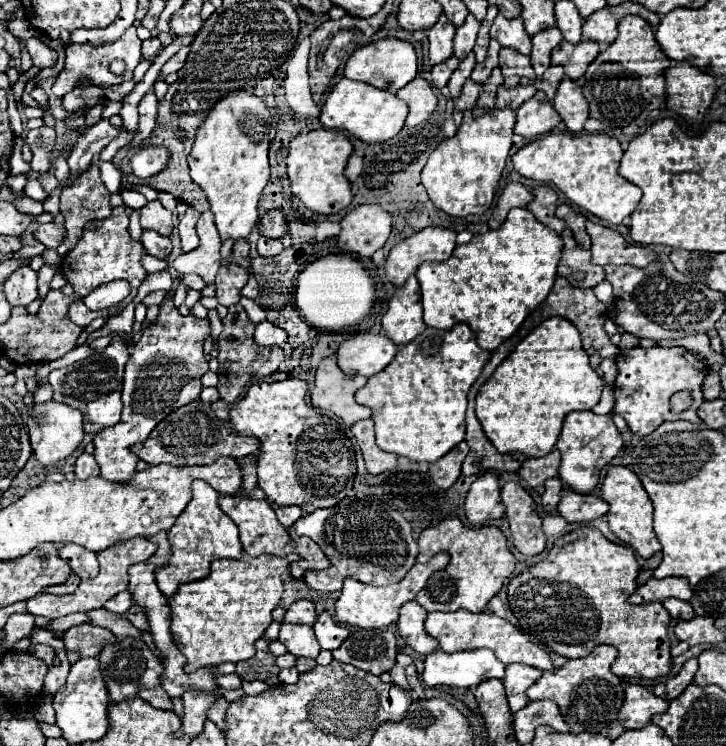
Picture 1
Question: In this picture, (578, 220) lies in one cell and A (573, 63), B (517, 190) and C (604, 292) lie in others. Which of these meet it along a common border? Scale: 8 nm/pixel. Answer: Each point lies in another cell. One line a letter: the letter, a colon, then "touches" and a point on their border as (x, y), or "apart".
A: apart
B: apart
C: apart

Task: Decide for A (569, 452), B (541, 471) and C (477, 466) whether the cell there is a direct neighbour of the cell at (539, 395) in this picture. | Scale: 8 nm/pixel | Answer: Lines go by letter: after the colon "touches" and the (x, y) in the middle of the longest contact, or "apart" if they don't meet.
A: touches (563, 422)
B: touches (537, 456)
C: touches (483, 430)

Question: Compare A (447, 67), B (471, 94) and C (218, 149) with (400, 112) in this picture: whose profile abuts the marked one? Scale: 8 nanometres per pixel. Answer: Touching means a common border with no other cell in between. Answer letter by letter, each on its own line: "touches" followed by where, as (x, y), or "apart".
A: apart
B: apart
C: apart

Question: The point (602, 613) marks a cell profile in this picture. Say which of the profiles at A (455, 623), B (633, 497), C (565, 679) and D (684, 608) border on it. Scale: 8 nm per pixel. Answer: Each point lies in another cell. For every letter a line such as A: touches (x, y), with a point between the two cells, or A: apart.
A: touches (529, 638)
B: touches (631, 547)
C: touches (612, 661)
D: touches (666, 610)

